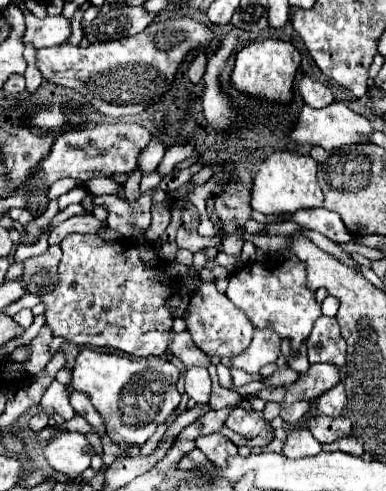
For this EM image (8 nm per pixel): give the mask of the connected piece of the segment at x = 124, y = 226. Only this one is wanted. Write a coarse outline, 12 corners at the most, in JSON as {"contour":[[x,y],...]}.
{"contour":[[151,193],[127,203],[119,197],[95,197],[107,209],[107,225],[129,237],[151,223]]}

